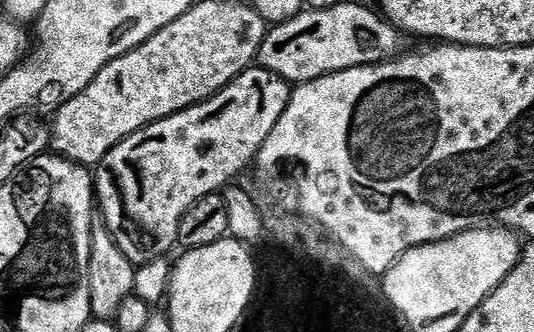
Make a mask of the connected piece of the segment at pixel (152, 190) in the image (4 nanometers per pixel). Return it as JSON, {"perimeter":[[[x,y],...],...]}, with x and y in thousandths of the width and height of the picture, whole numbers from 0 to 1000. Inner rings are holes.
{"perimeter":[[[474,196],[463,214],[453,217],[434,250],[423,253],[406,286],[393,289],[375,310],[365,310],[361,322],[350,322],[346,334],[337,334],[330,346],[318,349],[315,358],[298,358],[294,370],[279,370],[264,395],[253,395],[243,413],[236,413],[213,449],[206,449],[206,461],[199,461],[195,482],[184,494],[176,515],[176,599],[184,614],[184,636],[195,645],[191,660],[193,681],[202,687],[202,699],[210,708],[210,723],[221,738],[221,750],[228,750],[228,762],[236,762],[236,774],[251,795],[279,792],[290,780],[305,780],[316,762],[320,744],[331,741],[335,714],[335,672],[341,666],[348,639],[371,608],[373,599],[390,587],[403,587],[414,569],[425,566],[436,548],[434,539],[463,491],[470,494],[479,470],[487,461],[487,440],[498,425],[498,413],[506,413],[506,389],[513,389],[513,377],[521,377],[521,352],[528,352],[528,340],[539,313],[543,283],[541,253],[521,235],[517,226],[506,223],[485,196]]]}

